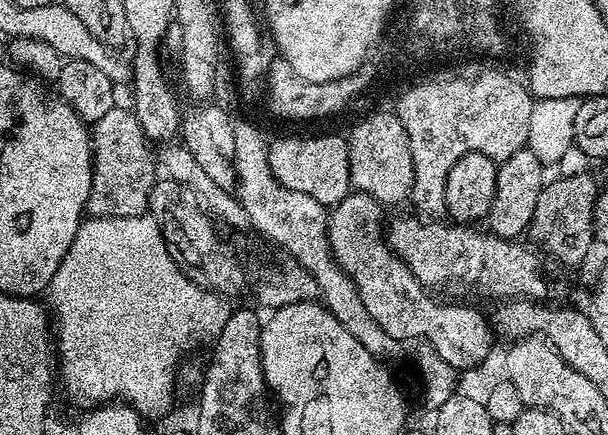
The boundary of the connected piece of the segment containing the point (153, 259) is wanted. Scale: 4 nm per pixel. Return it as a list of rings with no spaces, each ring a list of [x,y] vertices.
[[[149,213],[127,218],[87,217],[82,221],[72,248],[64,252],[64,260],[60,260],[56,276],[52,276],[49,294],[61,389],[63,386],[78,402],[110,404],[121,400],[147,419],[169,412],[174,402],[174,369],[194,334],[207,339],[217,336],[232,313],[223,295],[197,286],[172,260],[162,239],[162,227]]]

